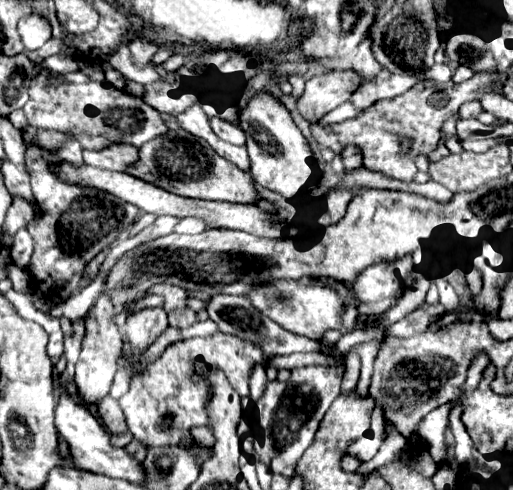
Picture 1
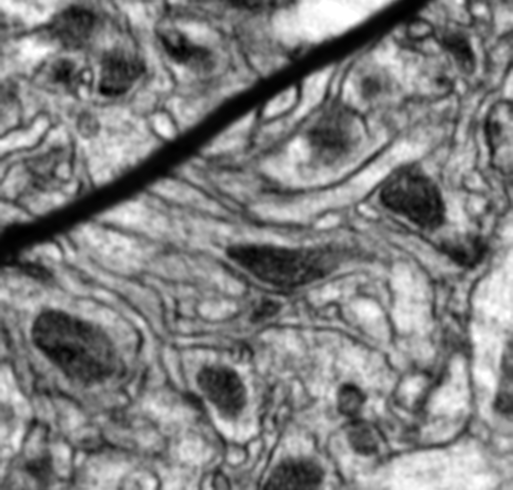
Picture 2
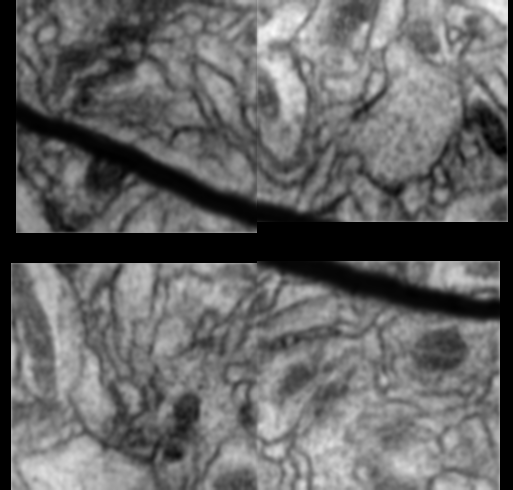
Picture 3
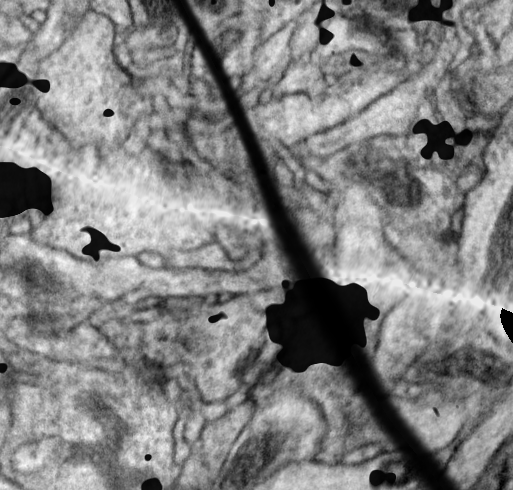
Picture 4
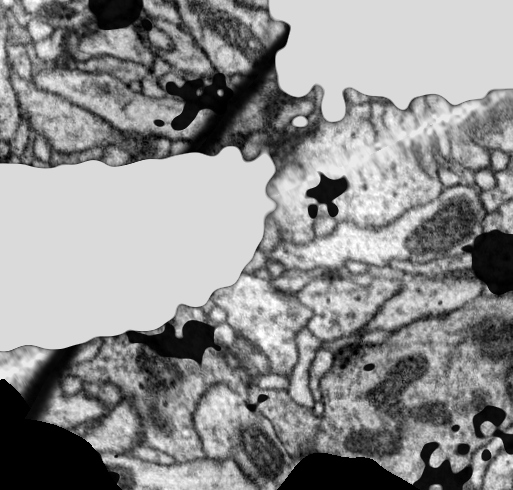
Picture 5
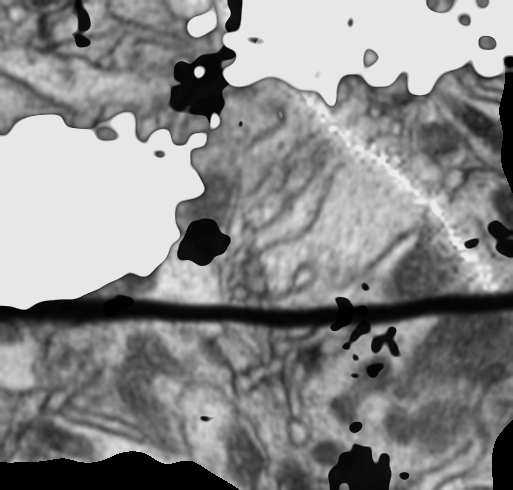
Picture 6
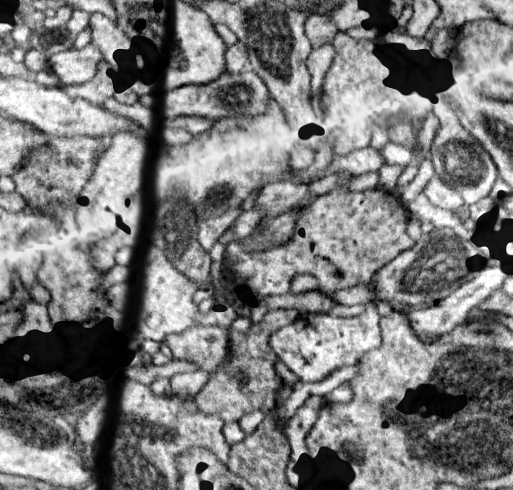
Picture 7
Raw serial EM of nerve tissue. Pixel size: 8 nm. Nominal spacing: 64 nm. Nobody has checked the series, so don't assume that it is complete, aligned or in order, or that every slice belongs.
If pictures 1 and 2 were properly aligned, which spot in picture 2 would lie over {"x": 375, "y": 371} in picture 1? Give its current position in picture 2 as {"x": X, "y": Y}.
{"x": 137, "y": 347}

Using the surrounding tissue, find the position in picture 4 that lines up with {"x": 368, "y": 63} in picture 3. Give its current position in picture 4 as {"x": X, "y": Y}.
{"x": 130, "y": 36}

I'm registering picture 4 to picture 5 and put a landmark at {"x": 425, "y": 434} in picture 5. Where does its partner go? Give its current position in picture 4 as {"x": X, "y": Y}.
{"x": 85, "y": 471}

